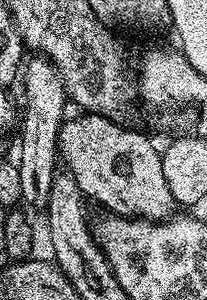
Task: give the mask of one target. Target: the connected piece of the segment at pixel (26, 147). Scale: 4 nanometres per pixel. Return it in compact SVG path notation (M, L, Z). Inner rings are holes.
M31 55L24 60L21 66L21 82L23 81L23 97L27 100L27 106L21 109L21 139L19 141L19 157L17 164L19 174L25 183L31 181L43 181L40 185L24 186L23 201L33 205L42 206L51 190L52 179L56 176L55 169L59 159L58 135L66 115L63 108L69 105L67 88L63 85L61 75L49 58L42 55Z

